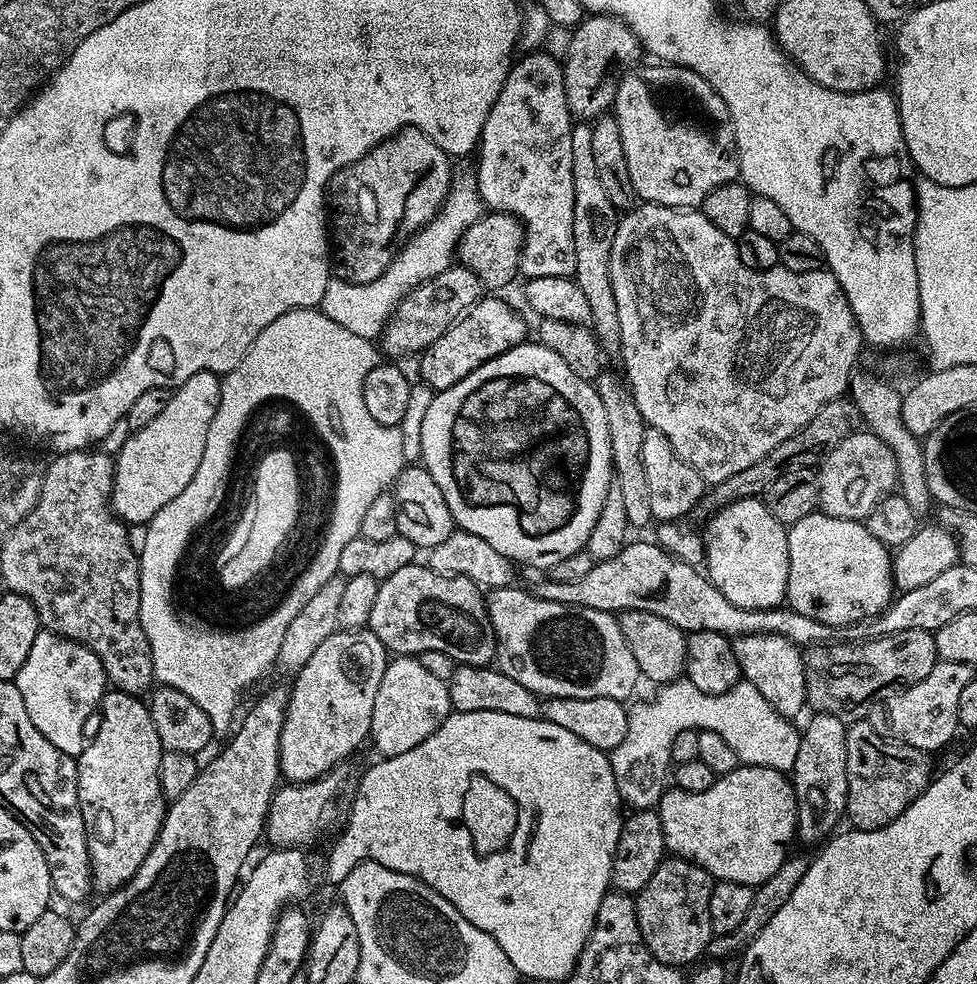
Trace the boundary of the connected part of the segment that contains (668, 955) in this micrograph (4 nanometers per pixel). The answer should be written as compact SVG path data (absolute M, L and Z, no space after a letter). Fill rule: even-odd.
M665 858L658 870L654 870L650 882L646 882L641 892L635 893L640 933L654 958L667 964L692 966L707 953L714 935L710 926L710 890L713 883L713 877L708 875L707 870L699 868L691 860Z

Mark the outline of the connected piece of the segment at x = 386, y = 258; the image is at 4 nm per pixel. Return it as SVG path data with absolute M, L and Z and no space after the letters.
M401 128L389 140L375 144L358 162L335 172L326 189L335 275L365 284L383 274L406 241L436 217L452 185L452 164L422 130Z

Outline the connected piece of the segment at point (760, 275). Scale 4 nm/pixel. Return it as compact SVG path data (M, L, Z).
M641 203L631 210L625 211L619 217L616 233L614 234L614 250L610 254L610 278L614 286L614 302L618 302L618 326L620 327L619 359L621 361L624 360L625 373L623 372L623 375L626 377L628 387L632 390L634 402L642 414L645 425L654 430L662 430L662 434L666 434L666 438L670 438L670 446L674 446L677 454L687 464L694 466L694 470L698 470L698 474L709 485L721 484L726 478L730 478L730 474L738 474L738 470L746 470L746 466L754 466L754 462L758 462L758 458L766 458L766 454L770 454L770 450L774 450L774 446L786 442L786 438L790 438L798 430L802 430L802 426L806 426L806 422L810 422L810 418L814 418L814 414L818 414L818 410L822 410L822 406L826 406L826 402L834 402L841 399L849 391L852 374L858 368L856 359L860 356L862 337L860 335L860 328L856 325L856 316L850 310L850 302L846 302L846 294L842 290L842 286L838 286L834 274L827 270L819 272L795 272L794 270L786 270L779 266L770 270L762 270L761 272L750 270L750 266L744 265L742 258L738 258L738 246L735 239L722 234L722 230L718 230L718 226L714 226L714 222L710 222L710 218L706 218L706 214L700 208L671 208L661 204Z

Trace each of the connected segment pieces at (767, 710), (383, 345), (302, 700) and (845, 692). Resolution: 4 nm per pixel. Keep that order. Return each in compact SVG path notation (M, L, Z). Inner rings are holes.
M681 678L659 685L655 691L653 700L628 708L626 736L610 754L618 794L629 809L655 809L664 797L670 776L670 742L674 742L678 730L714 730L714 734L722 734L722 739L738 754L741 765L757 764L791 773L800 745L800 732L792 725L795 723L778 714L752 684L741 682L722 694L702 694L694 682Z
M453 266L442 270L442 274L422 282L414 290L410 290L410 294L404 296L404 301L396 307L396 312L378 337L381 353L388 358L408 356L411 352L423 353L425 348L430 348L434 342L438 342L445 330L468 309L473 308L481 298L480 279L469 268Z
M367 627L355 630L337 630L310 654L310 662L300 667L295 673L296 682L290 686L288 705L282 722L282 738L280 739L280 775L285 781L294 784L305 784L333 771L340 763L359 746L363 740L369 739L372 731L372 715L374 714L374 694L378 694L378 685L382 682L382 674L386 674L386 666L390 653L384 643Z
M898 630L894 634L874 636L861 639L860 644L818 644L807 649L804 658L804 673L806 674L806 704L813 713L825 712L834 714L834 718L845 722L855 722L861 719L862 709L873 698L881 695L893 686L907 686L914 682L922 682L930 670L934 670L936 661L936 638L926 630Z

